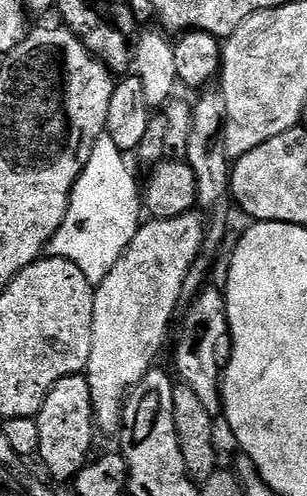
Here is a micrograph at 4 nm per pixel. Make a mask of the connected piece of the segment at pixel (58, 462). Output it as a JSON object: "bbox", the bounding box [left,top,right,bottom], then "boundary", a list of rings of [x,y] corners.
{"bbox":[36,374,96,476],"boundary":[[[73,374],[53,386],[46,394],[36,421],[40,428],[37,457],[42,458],[47,472],[58,474],[64,470],[68,476],[77,474],[91,457],[90,445],[94,442],[94,434],[96,435],[92,398],[85,377],[82,374]]]}

